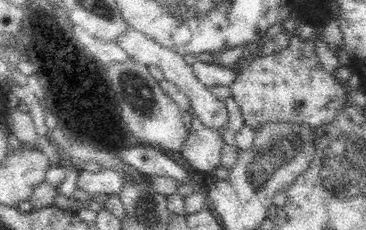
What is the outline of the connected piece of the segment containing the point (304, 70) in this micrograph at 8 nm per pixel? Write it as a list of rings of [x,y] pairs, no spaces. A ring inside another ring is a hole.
[[[293,35],[290,44],[279,53],[257,58],[232,81],[230,94],[238,104],[244,124],[256,131],[262,123],[291,121],[296,125],[320,127],[332,123],[350,97],[333,75],[320,66],[314,43],[304,43]]]

